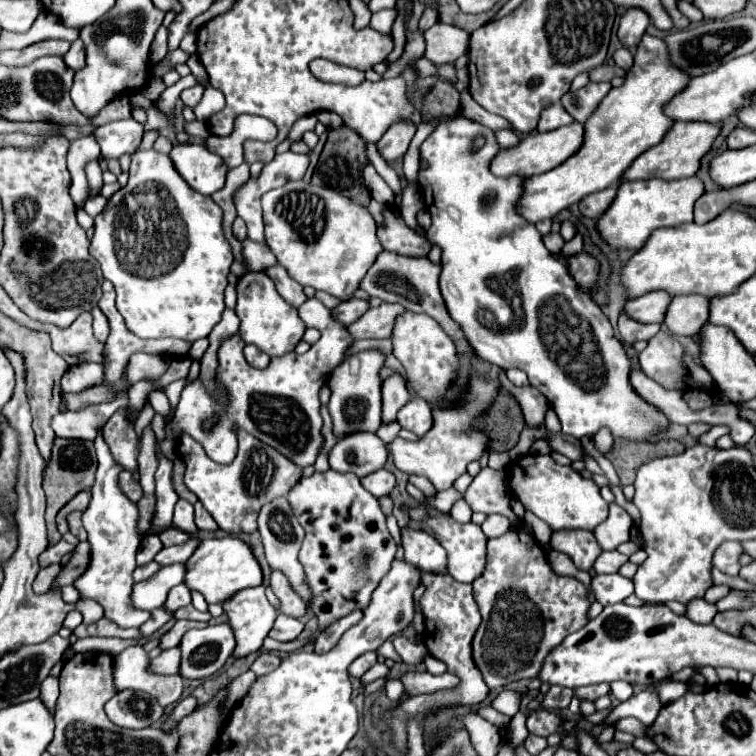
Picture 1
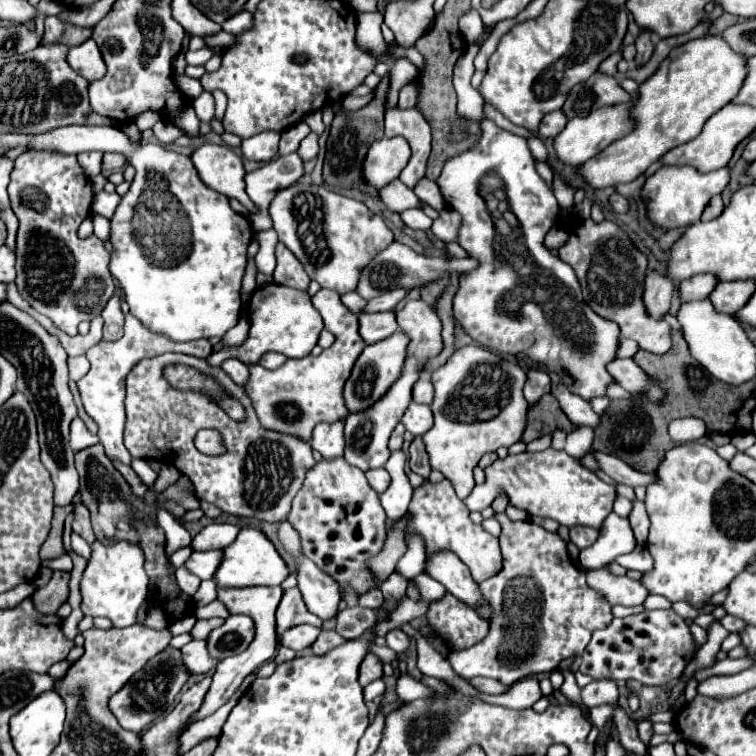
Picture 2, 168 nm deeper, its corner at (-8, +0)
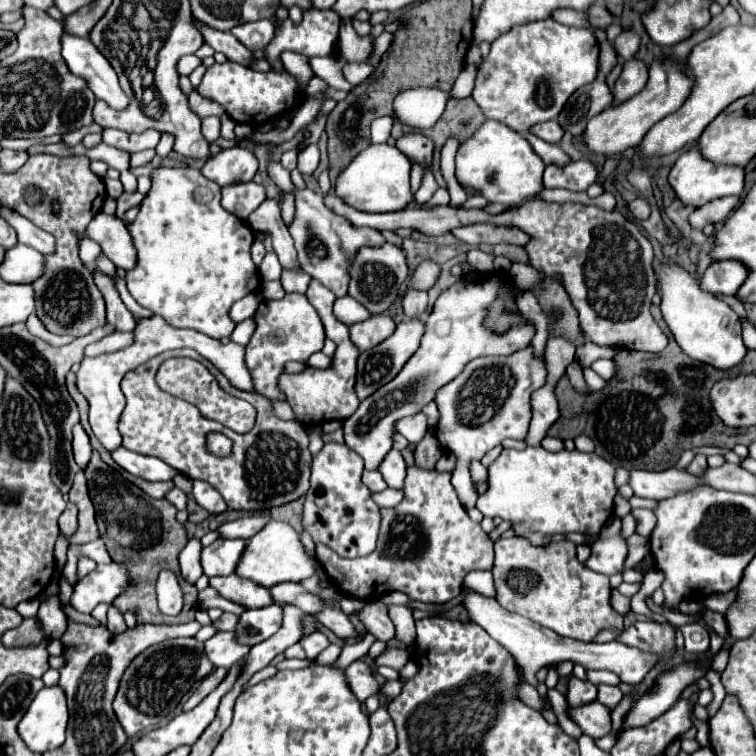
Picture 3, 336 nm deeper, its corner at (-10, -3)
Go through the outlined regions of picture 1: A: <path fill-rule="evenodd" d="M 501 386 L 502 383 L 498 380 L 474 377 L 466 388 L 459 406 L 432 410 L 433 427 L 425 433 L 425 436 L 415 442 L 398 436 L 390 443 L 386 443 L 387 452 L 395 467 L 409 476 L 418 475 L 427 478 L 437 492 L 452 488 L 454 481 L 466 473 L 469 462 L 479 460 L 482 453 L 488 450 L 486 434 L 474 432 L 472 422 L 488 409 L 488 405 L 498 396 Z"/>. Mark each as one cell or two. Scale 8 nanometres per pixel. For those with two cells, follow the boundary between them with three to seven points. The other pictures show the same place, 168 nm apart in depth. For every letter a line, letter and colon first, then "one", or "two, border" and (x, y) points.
A: one

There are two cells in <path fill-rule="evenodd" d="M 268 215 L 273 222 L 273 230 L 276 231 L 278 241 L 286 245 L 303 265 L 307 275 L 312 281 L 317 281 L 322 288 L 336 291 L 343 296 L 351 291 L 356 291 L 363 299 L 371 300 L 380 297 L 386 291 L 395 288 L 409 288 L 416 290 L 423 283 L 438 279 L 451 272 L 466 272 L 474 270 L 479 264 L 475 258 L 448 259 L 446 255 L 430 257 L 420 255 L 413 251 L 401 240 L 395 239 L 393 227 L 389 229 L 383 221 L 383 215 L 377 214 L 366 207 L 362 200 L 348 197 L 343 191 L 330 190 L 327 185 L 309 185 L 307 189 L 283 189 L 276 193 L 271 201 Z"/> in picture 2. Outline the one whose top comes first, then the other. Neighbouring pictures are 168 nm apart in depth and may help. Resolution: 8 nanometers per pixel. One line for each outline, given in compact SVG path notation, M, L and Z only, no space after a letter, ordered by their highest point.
M309 185L307 189L283 189L276 193L271 201L268 215L273 222L278 241L286 245L303 265L312 281L317 281L322 288L336 291L343 296L355 291L358 285L361 270L373 260L374 255L388 247L395 240L393 227L389 229L383 221L383 215L377 214L366 207L362 200L348 197L343 191L330 190L327 185Z
M393 240L388 247L382 249L380 253L374 255L373 260L369 261L364 269L361 270L361 276L359 277L358 285L355 291L363 297L363 299L371 300L374 297L380 297L382 293L386 291L392 291L395 288L409 288L410 290L416 290L420 288L423 283L438 279L445 274L451 272L466 272L466 270L474 270L478 266L479 262L475 258L456 258L454 260L448 259L446 255L441 257L430 257L420 255L416 251L413 251L407 245L401 242L401 240Z

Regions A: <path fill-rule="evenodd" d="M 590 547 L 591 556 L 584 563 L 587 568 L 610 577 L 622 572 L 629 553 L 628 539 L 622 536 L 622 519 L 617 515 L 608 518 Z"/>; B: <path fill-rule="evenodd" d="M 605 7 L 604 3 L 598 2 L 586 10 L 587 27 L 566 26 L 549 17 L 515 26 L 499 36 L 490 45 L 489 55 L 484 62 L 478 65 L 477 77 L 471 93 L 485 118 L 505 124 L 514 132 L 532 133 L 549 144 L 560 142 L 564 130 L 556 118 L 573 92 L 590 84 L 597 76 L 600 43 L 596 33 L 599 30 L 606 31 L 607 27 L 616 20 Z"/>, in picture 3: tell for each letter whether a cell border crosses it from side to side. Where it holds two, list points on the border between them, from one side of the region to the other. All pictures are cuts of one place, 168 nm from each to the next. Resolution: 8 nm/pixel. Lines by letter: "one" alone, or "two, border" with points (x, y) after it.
A: one
B: two, border (555, 119), (535, 123), (528, 132)

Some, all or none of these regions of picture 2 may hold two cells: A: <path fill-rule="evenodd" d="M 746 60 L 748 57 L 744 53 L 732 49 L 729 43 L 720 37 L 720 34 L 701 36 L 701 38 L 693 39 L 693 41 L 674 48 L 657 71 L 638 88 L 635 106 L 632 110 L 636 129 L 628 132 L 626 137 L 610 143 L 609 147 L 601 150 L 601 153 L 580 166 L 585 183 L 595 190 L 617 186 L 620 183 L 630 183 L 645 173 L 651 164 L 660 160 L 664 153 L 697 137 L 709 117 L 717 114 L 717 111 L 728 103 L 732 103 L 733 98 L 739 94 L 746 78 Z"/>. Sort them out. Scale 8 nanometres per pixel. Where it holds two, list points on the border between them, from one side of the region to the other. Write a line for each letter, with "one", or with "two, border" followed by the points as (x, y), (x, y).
A: one

